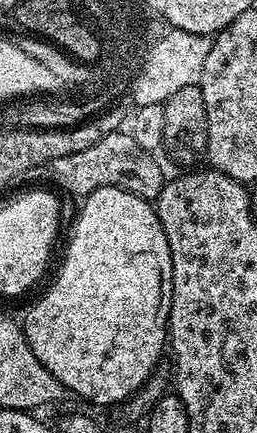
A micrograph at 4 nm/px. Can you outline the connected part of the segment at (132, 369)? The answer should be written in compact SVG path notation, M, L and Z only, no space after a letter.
M104 186L86 196L80 206L81 215L73 226L73 239L65 250L61 271L23 321L25 339L39 364L70 395L78 394L97 406L124 404L153 377L161 353L167 350L173 291L171 248L152 201L123 188Z

